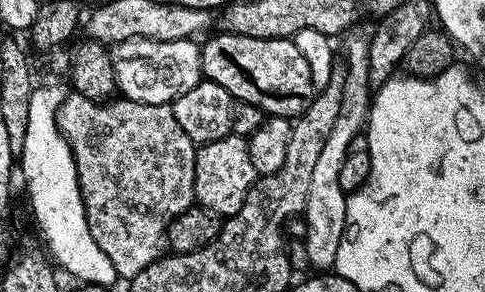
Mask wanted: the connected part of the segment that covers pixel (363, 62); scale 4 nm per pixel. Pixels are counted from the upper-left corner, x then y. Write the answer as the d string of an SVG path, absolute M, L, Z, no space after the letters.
M350 30L345 39L345 84L343 85L343 99L339 105L339 115L335 117L335 125L327 142L315 164L311 176L311 193L307 193L307 201L303 212L305 219L305 234L303 240L306 245L310 268L317 273L325 273L336 265L336 254L339 250L340 238L343 237L347 205L347 192L339 189L339 169L343 169L343 157L347 155L347 145L359 134L362 134L369 117L371 106L371 84L369 82L369 66L367 53L369 52L370 32Z

